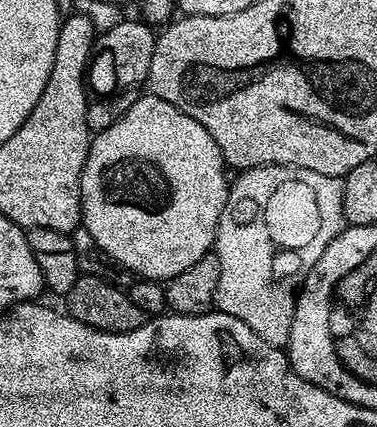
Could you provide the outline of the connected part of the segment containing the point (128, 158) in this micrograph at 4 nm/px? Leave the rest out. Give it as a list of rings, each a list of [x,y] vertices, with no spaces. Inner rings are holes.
[[[149,92],[143,93],[136,100],[136,104],[132,104],[132,108],[128,108],[128,112],[124,112],[120,121],[112,124],[112,128],[93,135],[80,180],[80,192],[82,193],[81,225],[84,230],[86,226],[91,240],[112,261],[119,262],[126,270],[131,270],[134,276],[142,280],[169,280],[180,272],[184,272],[184,268],[190,268],[192,264],[196,264],[196,260],[200,260],[205,254],[209,254],[215,249],[220,216],[226,207],[228,193],[226,173],[228,173],[228,167],[222,158],[220,148],[216,144],[216,140],[212,140],[212,136],[208,136],[208,132],[202,125],[196,120],[192,120],[192,116],[180,112],[180,108],[168,104],[168,100],[160,100],[155,94]]]

